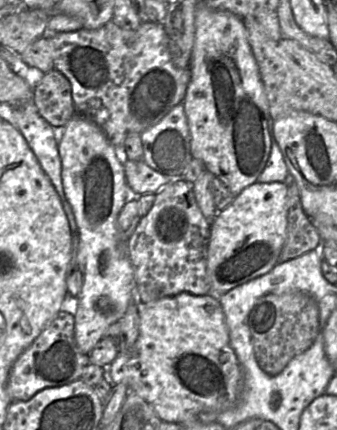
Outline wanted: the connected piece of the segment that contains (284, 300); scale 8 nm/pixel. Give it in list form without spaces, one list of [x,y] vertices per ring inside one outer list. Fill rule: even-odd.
[[[305,292],[267,295],[255,304],[250,314],[250,330],[254,352],[260,368],[267,374],[279,374],[295,356],[314,343],[320,333],[319,307]]]

